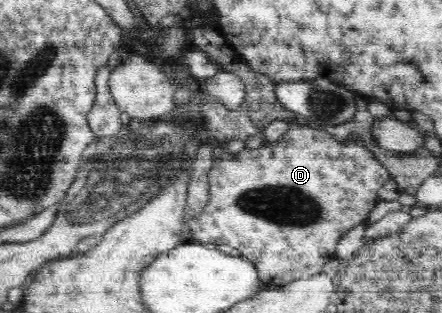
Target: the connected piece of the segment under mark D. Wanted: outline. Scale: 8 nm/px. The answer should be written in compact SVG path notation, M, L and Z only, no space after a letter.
M294 119L290 129L286 131L280 140L273 140L272 143L263 143L258 148L246 148L246 151L238 155L224 153L215 157L213 166L208 171L208 199L201 211L195 216L187 219L189 231L188 235L194 235L195 241L204 244L217 245L218 243L228 244L234 249L238 249L238 255L248 255L252 263L258 263L258 272L263 283L266 283L266 289L286 285L296 279L306 279L324 271L324 265L330 259L336 258L336 245L338 241L357 225L367 223L370 211L380 202L379 191L389 180L389 171L372 155L372 152L358 140L358 138L346 138L345 140L336 140L332 134L326 131L312 129L303 121Z

